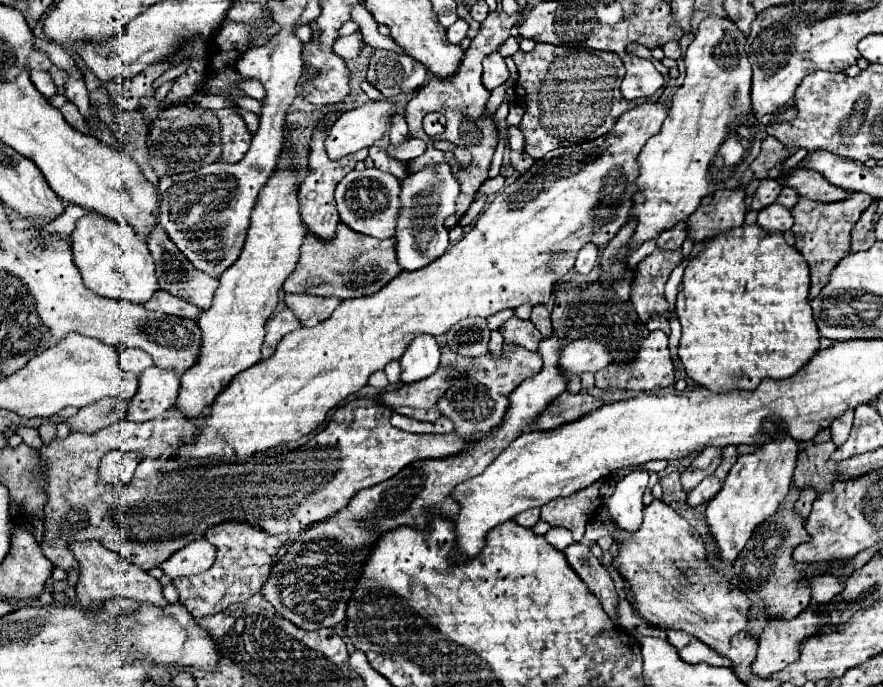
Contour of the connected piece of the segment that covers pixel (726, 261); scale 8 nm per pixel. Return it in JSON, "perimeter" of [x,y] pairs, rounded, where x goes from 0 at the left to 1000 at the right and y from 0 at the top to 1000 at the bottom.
{"perimeter":[[[839,328],[835,333],[826,333],[814,339],[812,345],[803,348],[796,360],[794,368],[789,368],[776,389],[773,397],[773,409],[769,415],[769,441],[767,441],[767,461],[771,470],[771,496],[769,496],[769,523],[778,540],[778,546],[794,563],[803,566],[803,569],[826,569],[826,560],[839,560],[835,566],[848,566],[851,555],[864,555],[869,549],[873,552],[889,552],[896,549],[913,531],[917,523],[928,511],[928,485],[923,476],[923,467],[918,461],[918,444],[914,435],[916,426],[916,386],[914,380],[907,374],[907,368],[903,368],[900,360],[889,354],[887,339],[882,336],[866,336],[860,328]]]}

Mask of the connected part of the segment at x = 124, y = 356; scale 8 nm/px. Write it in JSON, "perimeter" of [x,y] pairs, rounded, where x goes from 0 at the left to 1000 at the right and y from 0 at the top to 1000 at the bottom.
{"perimeter":[[[142,508],[137,514],[137,534],[142,540],[153,543],[155,549],[162,543],[164,534],[171,534],[171,531],[173,531],[173,523],[166,514],[162,514],[160,508]]]}

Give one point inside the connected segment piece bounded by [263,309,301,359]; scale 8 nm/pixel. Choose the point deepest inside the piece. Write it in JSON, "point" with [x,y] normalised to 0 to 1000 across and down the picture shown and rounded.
{"point":[316,473]}

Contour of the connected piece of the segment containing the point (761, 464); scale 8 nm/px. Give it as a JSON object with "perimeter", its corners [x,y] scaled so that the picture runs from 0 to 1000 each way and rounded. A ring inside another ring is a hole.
{"perimeter":[[[884,627],[884,636],[875,636],[875,642],[866,642],[848,662],[837,662],[817,715],[805,726],[801,741],[803,770],[814,796],[817,817],[830,817],[839,805],[848,782],[853,779],[855,767],[880,744],[882,732],[894,715],[903,659],[905,659],[905,642],[898,642],[898,636]]]}

